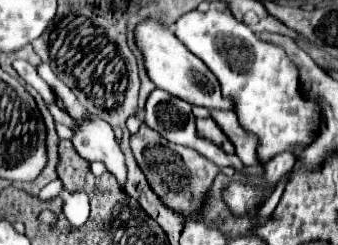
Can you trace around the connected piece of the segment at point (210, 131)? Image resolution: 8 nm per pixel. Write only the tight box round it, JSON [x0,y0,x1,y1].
[197,118,235,154]

